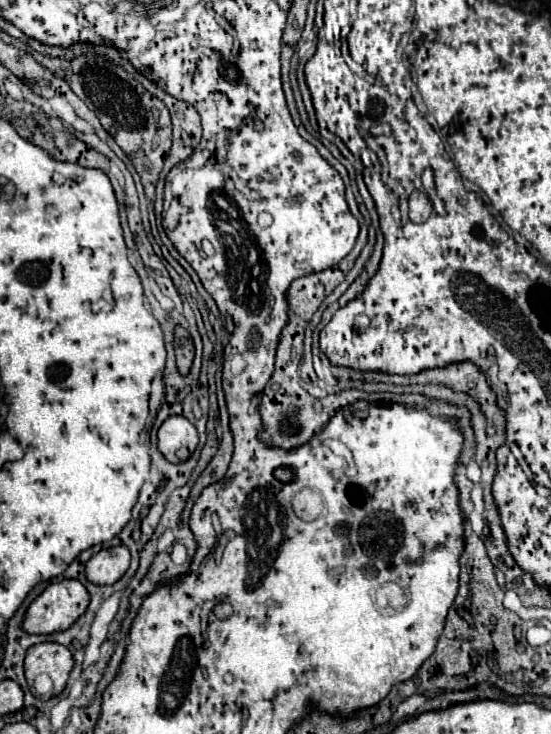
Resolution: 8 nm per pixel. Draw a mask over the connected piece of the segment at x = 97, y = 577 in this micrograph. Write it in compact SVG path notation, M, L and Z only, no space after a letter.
M125 545L103 549L87 561L87 579L95 585L113 585L125 575L129 563L131 555Z

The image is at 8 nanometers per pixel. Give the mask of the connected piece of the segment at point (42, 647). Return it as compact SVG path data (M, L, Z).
M39 643L29 647L25 657L25 677L27 685L33 689L33 681L39 673L47 673L53 679L53 691L45 697L57 697L69 679L69 673L73 669L73 657L71 651L65 645L59 643Z

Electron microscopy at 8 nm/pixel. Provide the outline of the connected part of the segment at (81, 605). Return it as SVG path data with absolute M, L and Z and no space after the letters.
M77 579L51 583L27 609L23 629L49 635L69 629L89 607L89 591Z

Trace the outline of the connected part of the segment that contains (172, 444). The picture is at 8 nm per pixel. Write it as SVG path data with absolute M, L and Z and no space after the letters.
M179 415L169 417L159 429L159 451L171 463L183 463L197 447L195 425Z

